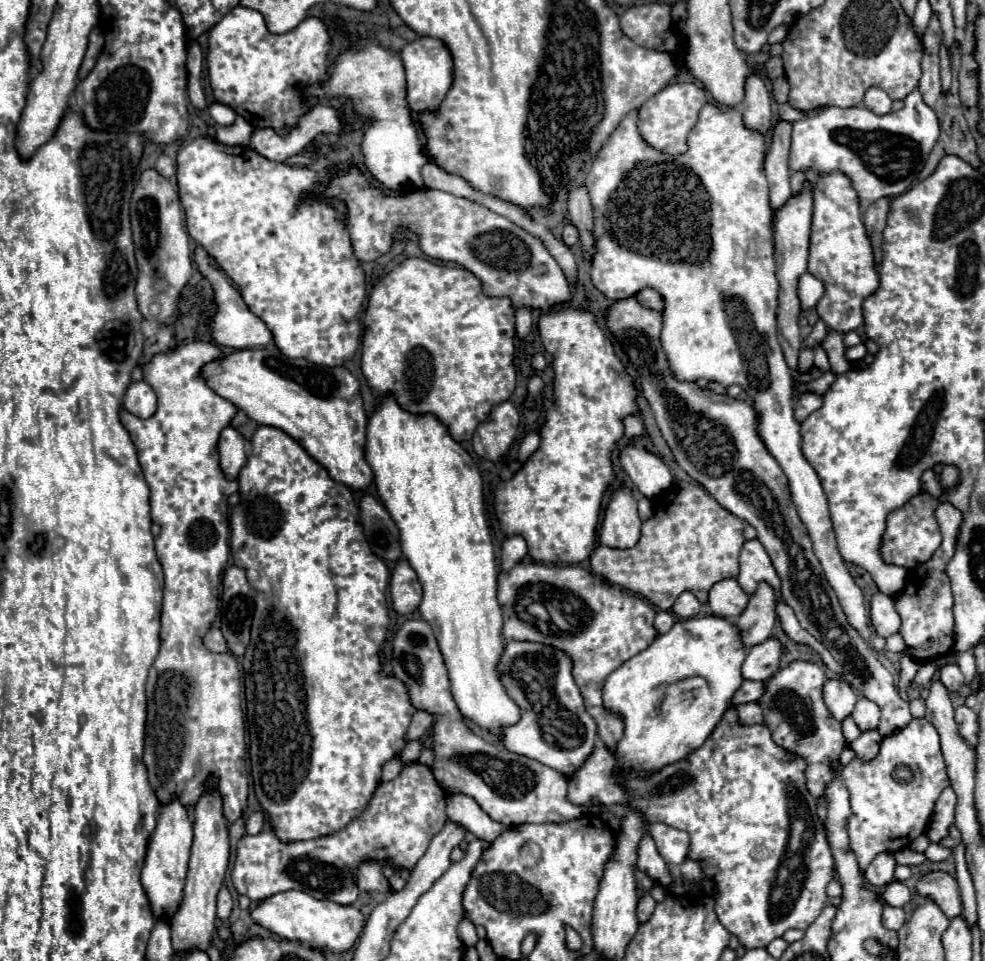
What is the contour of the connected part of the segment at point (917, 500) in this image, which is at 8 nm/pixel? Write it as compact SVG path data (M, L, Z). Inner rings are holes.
M921 490L917 496L913 496L913 500L909 500L887 516L885 536L881 540L881 558L885 560L885 564L915 568L917 564L925 564L925 560L933 556L933 552L941 546L941 532L935 520L937 504L939 500L935 496Z

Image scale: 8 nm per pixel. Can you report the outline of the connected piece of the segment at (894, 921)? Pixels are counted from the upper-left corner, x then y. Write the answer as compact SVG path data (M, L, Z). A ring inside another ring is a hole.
M885 904L883 910L883 926L889 930L899 930L901 924L905 924L905 912L901 908L893 908Z

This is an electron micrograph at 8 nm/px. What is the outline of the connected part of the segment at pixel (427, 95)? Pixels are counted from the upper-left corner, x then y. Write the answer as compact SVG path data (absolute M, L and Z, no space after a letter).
M417 38L415 42L409 42L401 50L401 60L405 66L405 76L407 76L407 102L413 112L421 110L435 110L441 100L445 98L451 82L453 82L453 60L445 44L437 38Z

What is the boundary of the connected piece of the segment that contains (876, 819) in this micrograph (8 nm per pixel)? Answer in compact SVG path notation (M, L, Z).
M925 718L911 720L905 728L885 736L873 760L853 758L841 770L841 776L851 794L853 816L847 830L861 870L865 870L877 854L903 850L921 836L929 826L939 794L949 786L937 730Z

